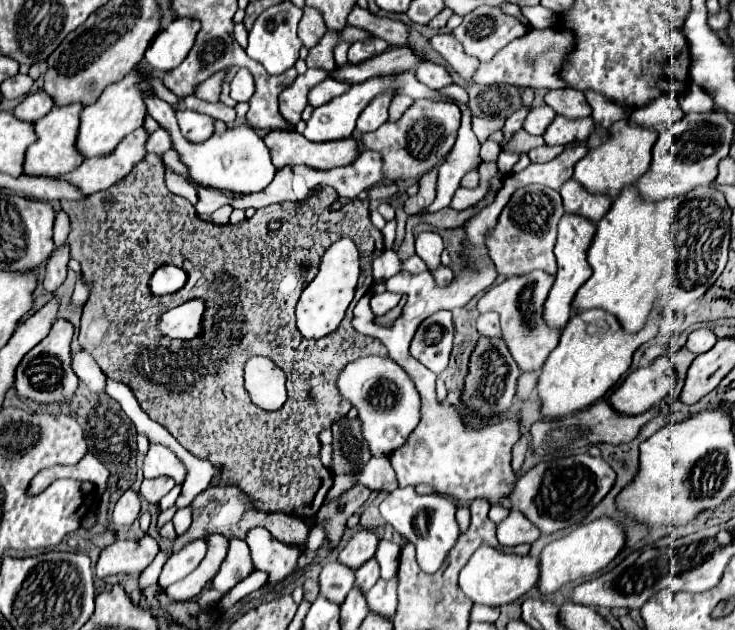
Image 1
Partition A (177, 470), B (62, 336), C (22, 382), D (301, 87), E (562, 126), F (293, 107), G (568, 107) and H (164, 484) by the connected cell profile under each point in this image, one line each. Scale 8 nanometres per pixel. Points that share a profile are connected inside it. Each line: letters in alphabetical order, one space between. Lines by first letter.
A
B C
D F
E
G
H

